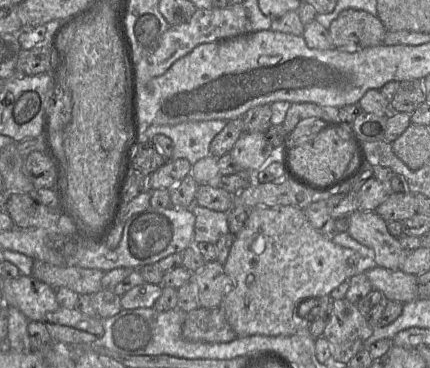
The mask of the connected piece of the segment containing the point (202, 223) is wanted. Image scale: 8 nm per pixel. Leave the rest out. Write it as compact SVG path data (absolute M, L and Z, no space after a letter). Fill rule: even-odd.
M194 204L191 208L195 216L194 244L211 243L229 233L228 215L226 212L217 212Z

